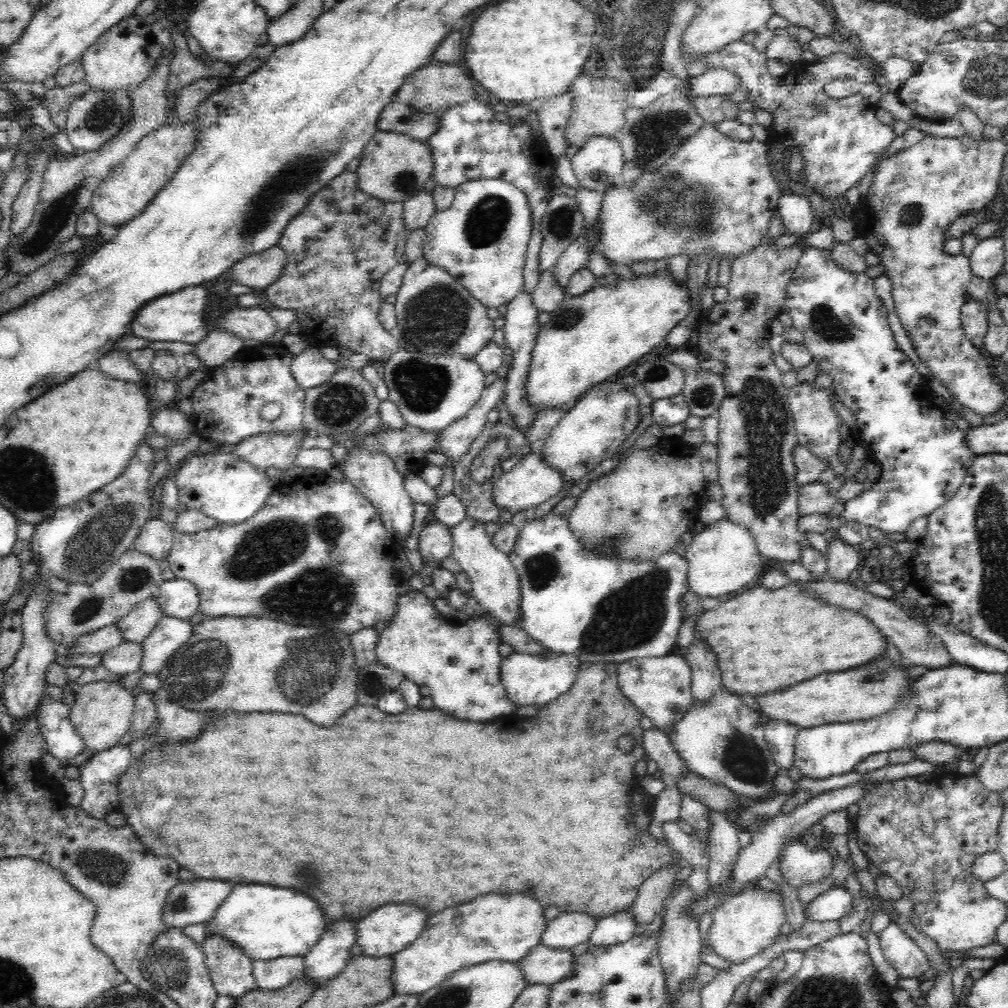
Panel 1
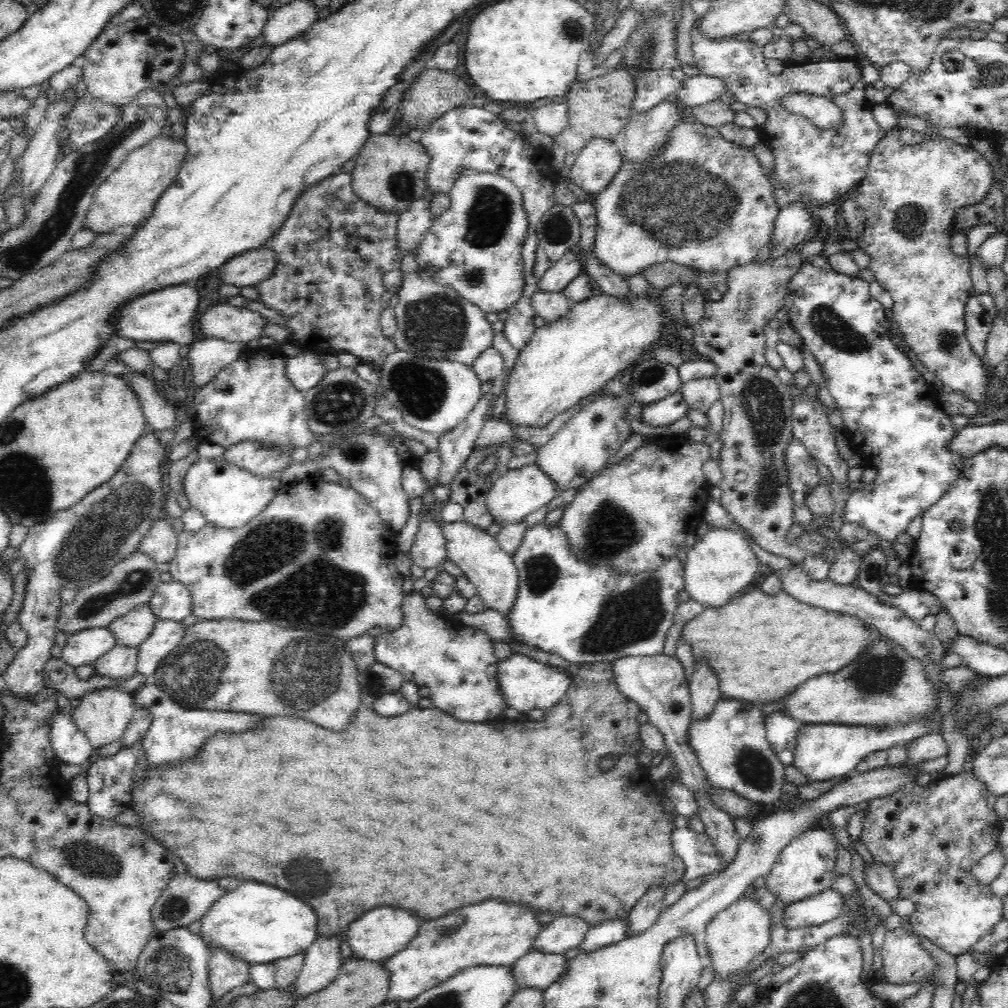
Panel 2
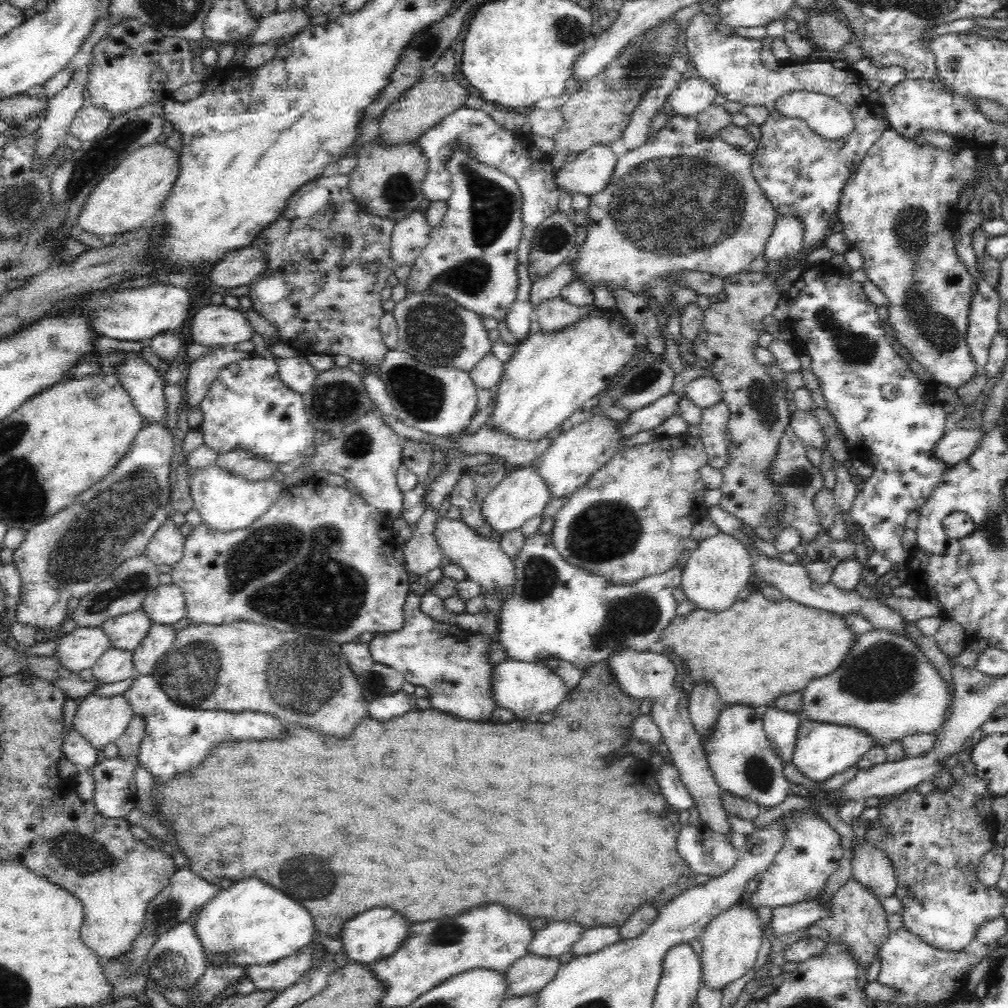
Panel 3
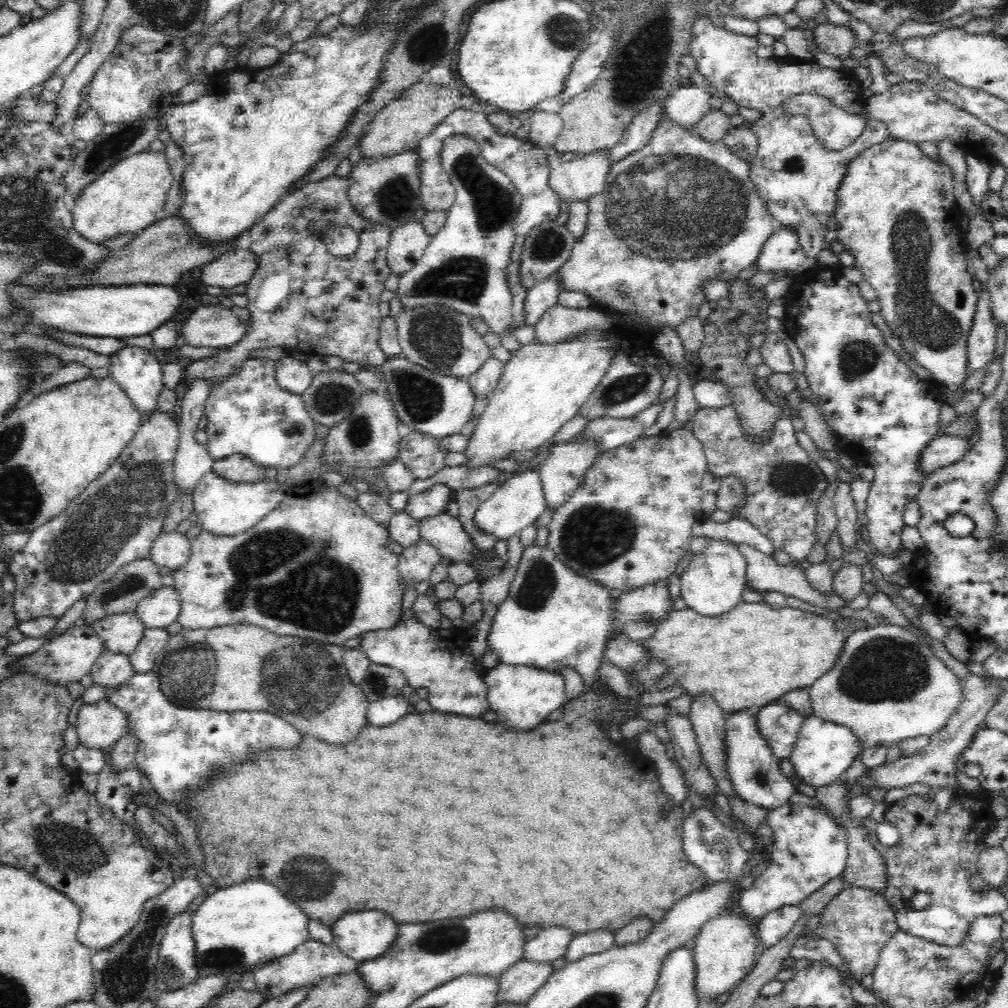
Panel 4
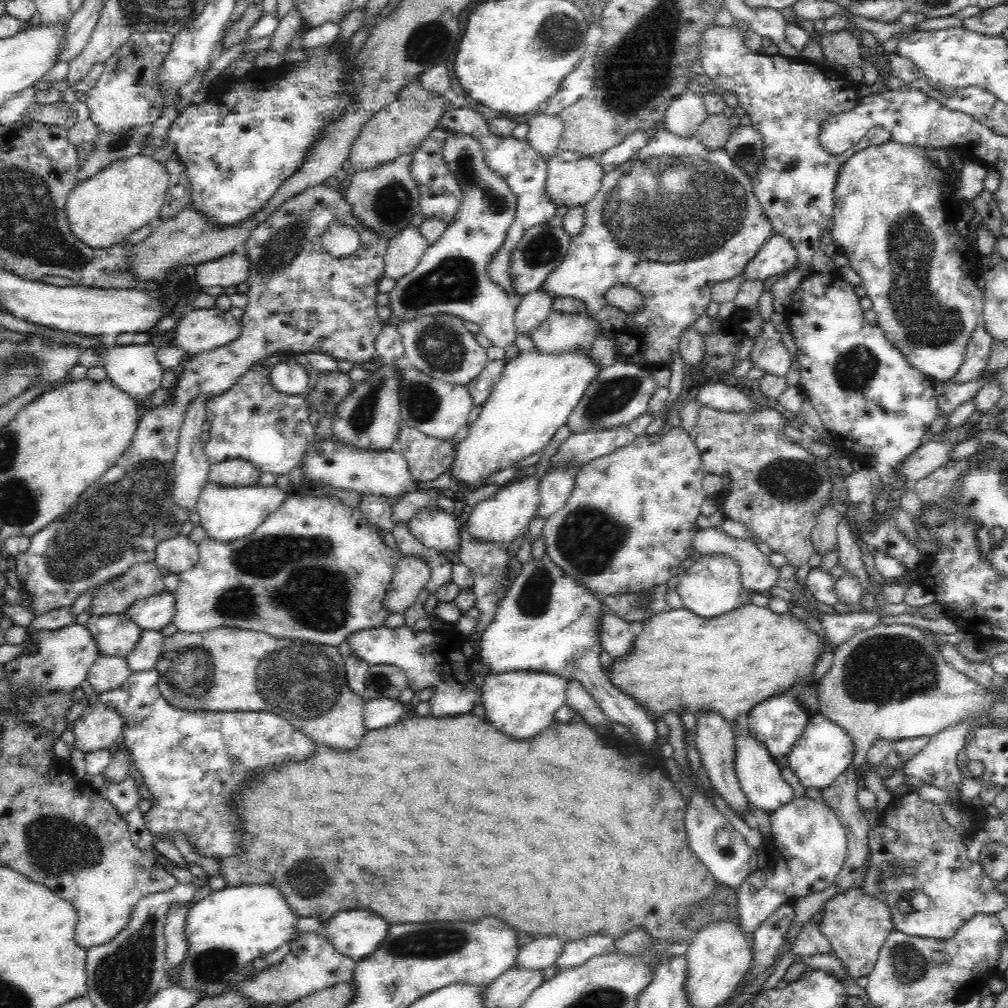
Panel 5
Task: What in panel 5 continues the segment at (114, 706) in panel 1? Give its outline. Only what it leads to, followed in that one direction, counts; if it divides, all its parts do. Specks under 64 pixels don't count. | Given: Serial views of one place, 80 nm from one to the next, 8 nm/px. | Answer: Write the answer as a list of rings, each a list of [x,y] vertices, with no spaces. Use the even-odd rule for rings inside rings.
[[[100,702],[93,707],[86,707],[73,724],[74,741],[68,746],[68,749],[70,752],[81,750],[84,754],[96,752],[96,750],[114,749],[120,743],[124,728],[123,717],[115,709],[108,708],[107,705]]]

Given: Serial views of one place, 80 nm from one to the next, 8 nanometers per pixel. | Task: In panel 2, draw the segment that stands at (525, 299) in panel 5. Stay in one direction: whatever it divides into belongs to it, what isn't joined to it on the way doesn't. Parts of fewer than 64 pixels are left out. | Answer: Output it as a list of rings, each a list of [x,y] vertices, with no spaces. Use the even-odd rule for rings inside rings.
[[[568,251],[554,266],[538,278],[536,282],[536,293],[557,293],[566,288],[580,272],[578,256]]]

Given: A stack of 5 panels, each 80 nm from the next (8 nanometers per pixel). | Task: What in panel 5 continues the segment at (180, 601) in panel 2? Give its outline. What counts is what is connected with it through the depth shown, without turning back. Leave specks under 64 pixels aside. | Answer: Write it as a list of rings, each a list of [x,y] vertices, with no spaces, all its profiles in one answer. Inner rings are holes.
[[[164,591],[154,596],[137,600],[126,612],[131,621],[135,621],[140,630],[160,631],[170,624],[175,614],[175,595]]]

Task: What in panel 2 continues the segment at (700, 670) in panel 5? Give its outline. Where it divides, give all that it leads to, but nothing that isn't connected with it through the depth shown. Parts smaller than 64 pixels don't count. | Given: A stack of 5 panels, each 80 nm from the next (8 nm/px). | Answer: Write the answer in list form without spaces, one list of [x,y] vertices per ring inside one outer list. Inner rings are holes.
[[[755,589],[733,598],[723,607],[705,607],[703,612],[684,624],[678,640],[689,644],[696,663],[708,663],[708,667],[718,677],[722,698],[748,701],[759,706],[791,695],[804,684],[806,678],[824,672],[838,672],[850,660],[855,660],[860,652],[864,652],[873,638],[858,617],[802,603],[786,591],[768,596],[761,589]]]

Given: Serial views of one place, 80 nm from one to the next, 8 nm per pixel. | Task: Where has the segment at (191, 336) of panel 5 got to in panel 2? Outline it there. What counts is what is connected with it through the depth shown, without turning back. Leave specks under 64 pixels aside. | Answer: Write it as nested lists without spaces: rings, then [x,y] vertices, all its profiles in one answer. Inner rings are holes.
[[[227,302],[208,306],[200,315],[200,334],[226,342],[250,342],[262,338],[264,319],[259,313],[246,307],[235,307]]]

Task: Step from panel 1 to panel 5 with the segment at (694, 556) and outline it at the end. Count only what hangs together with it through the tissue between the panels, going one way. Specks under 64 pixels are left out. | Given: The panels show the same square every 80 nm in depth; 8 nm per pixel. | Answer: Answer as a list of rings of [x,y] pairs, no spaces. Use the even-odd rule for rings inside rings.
[[[727,554],[702,555],[697,558],[688,571],[680,572],[677,592],[683,602],[683,607],[696,613],[703,619],[716,618],[738,608],[739,592],[743,588],[740,580],[738,562]]]

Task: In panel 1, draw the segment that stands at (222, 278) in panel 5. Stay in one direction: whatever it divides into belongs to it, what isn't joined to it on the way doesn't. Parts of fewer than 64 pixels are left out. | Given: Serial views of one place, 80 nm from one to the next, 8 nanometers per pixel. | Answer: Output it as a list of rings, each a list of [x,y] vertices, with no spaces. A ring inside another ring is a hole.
[[[276,245],[275,247],[267,247],[266,251],[256,252],[255,255],[244,256],[238,263],[232,264],[230,278],[232,283],[242,284],[251,289],[262,288],[264,290],[270,286],[270,283],[278,280],[282,268],[284,268],[284,252]]]

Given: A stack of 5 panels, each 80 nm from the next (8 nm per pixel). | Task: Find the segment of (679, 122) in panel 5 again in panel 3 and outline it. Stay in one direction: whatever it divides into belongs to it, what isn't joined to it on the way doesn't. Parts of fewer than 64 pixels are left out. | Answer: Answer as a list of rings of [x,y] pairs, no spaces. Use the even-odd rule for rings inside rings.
[[[692,75],[683,80],[679,88],[668,94],[665,104],[670,116],[695,117],[712,105],[718,94],[713,85],[701,77]]]

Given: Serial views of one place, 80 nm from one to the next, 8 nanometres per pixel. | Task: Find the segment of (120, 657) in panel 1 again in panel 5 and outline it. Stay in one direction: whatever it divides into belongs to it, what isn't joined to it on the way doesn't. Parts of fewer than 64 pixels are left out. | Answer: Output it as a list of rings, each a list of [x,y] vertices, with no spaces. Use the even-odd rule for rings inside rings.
[[[99,656],[87,672],[87,681],[99,695],[120,687],[130,673],[125,658]]]

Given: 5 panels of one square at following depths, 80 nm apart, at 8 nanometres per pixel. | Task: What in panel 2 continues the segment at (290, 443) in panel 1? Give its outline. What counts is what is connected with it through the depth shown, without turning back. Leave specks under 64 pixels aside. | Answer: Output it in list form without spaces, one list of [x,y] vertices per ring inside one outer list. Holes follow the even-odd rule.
[[[240,442],[224,451],[224,459],[237,468],[243,468],[255,476],[271,477],[274,472],[283,472],[290,462],[293,450],[266,448],[258,442]]]

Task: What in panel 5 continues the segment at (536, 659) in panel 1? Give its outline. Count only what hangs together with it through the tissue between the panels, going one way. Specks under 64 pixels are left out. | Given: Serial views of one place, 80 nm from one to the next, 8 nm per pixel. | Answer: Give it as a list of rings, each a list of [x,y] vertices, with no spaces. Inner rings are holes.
[[[540,671],[490,673],[481,689],[480,701],[484,707],[484,720],[496,724],[500,732],[514,740],[532,740],[544,728],[556,722],[556,711],[566,704],[568,681],[561,676]]]

